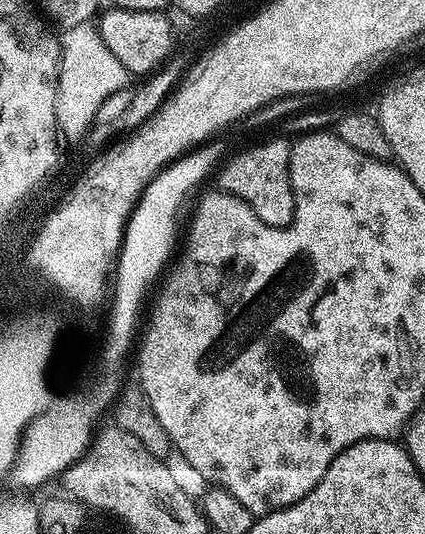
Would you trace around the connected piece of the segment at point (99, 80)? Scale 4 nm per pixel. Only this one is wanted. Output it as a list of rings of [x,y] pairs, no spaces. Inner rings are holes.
[[[84,22],[78,26],[68,27],[60,35],[61,43],[61,71],[57,81],[57,100],[60,103],[58,114],[61,115],[61,124],[65,127],[68,143],[77,144],[89,130],[89,125],[97,118],[101,105],[108,98],[113,98],[125,85],[131,81],[131,75],[123,64],[103,44],[103,36],[96,25]]]

